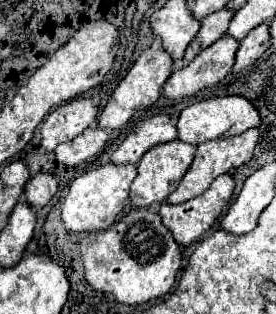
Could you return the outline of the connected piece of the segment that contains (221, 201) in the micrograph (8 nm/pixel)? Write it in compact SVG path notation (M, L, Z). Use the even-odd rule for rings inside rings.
M223 174L223 176L219 176L219 178L213 180L213 184L207 188L207 192L203 192L201 196L197 196L197 198L193 198L193 200L189 200L189 202L175 204L175 206L171 206L171 204L161 204L161 210L159 210L161 220L163 220L163 224L171 230L175 242L185 248L185 246L189 246L191 242L195 242L197 238L201 238L201 236L213 226L213 222L221 216L225 204L227 204L227 202L231 200L231 196L233 196L233 188L235 188L233 178L231 178L229 174Z

